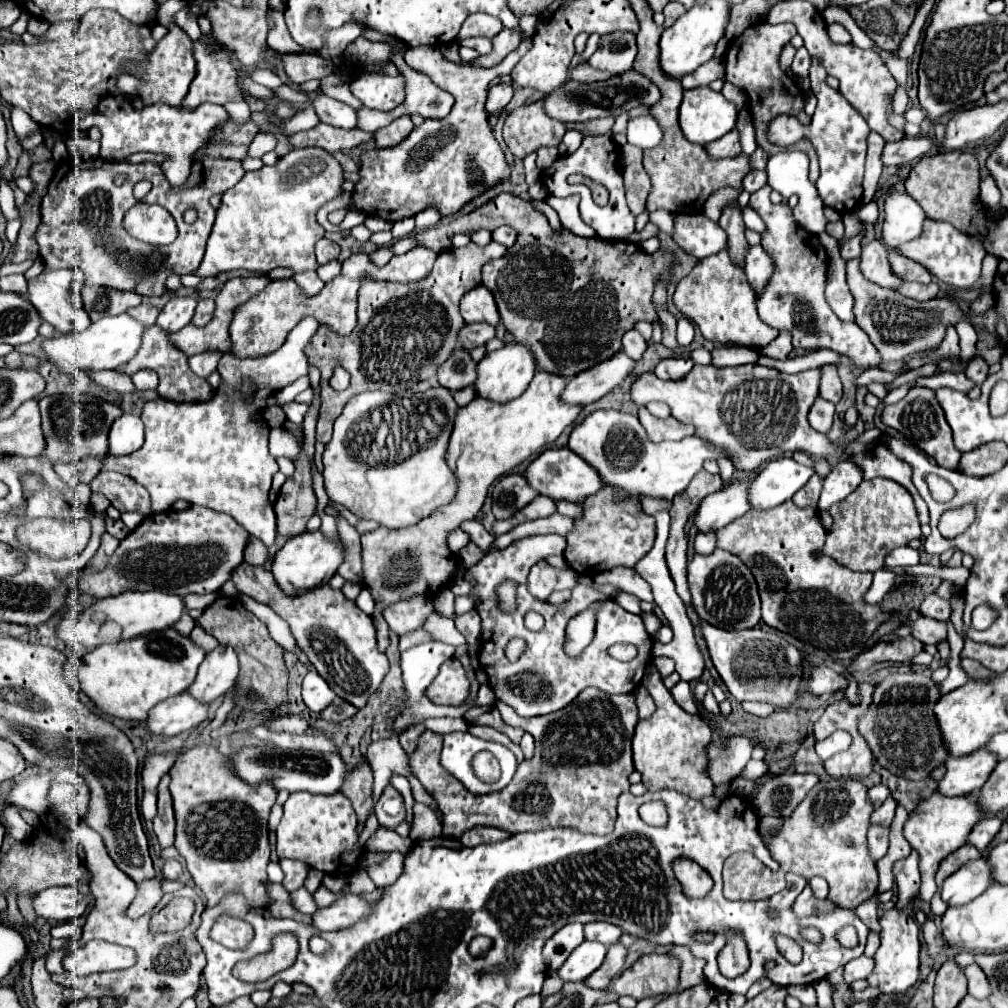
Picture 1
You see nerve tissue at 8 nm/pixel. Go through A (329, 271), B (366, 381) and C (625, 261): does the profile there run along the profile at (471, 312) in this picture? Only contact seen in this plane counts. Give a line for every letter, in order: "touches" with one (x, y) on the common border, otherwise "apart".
A: apart
B: touches (461, 299)
C: touches (493, 298)

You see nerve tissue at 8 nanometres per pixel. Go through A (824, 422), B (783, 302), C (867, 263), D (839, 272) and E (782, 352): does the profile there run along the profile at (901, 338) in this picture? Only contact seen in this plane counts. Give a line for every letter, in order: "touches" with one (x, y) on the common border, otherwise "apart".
A: apart
B: touches (870, 340)
C: touches (870, 280)
D: touches (850, 293)
E: apart

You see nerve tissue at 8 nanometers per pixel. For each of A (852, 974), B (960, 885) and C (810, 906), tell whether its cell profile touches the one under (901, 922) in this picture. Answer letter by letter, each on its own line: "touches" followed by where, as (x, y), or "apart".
A: touches (871, 969)
B: apart
C: apart

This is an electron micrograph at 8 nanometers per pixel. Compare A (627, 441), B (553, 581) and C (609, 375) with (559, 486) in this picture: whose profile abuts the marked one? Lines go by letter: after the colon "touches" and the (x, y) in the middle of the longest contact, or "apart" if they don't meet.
A: touches (587, 464)
B: apart
C: apart

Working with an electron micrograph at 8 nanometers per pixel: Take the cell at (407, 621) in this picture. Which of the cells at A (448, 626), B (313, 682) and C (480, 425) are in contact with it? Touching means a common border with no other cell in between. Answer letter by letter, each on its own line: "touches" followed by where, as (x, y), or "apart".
A: touches (427, 618)
B: apart
C: touches (397, 603)

